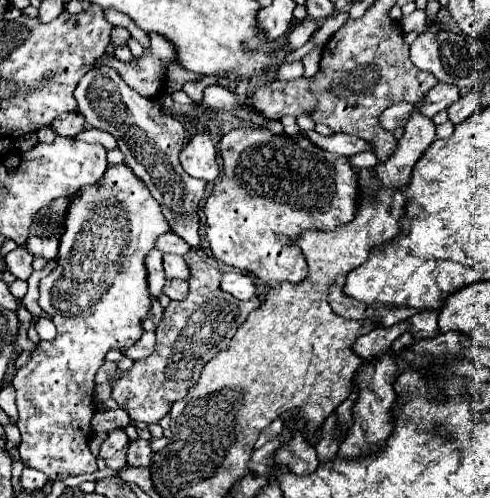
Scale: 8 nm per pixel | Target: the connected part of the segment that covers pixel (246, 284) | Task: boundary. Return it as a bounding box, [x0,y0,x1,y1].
[219,271,255,301]

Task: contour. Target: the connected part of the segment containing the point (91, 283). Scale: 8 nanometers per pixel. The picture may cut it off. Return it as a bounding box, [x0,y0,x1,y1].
[13,165,169,481]

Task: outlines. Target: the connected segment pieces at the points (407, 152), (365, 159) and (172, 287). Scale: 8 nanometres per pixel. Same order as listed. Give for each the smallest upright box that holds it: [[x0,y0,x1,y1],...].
[[375,113,435,189],[349,153,379,169],[163,279,187,301]]

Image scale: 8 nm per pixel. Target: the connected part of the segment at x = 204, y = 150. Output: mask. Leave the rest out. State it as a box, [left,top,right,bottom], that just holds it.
[179,133,219,183]

